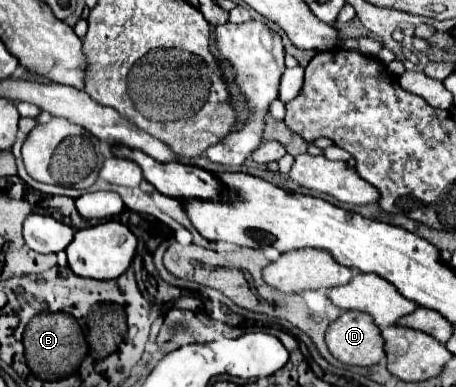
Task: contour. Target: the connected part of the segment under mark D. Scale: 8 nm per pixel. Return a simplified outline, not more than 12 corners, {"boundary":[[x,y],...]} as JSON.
{"boundary":[[342,312],[326,344],[342,364],[376,364],[384,338],[370,314]]}

